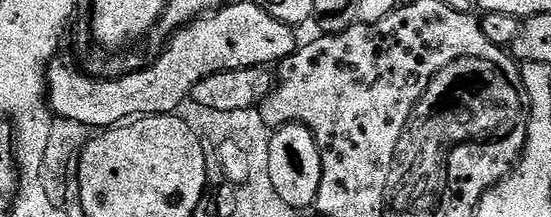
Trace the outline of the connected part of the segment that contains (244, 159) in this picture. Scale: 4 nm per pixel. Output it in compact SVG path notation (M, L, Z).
M189 100L187 109L188 126L199 133L211 148L212 145L216 148L216 153L220 156L220 165L228 176L229 186L233 190L242 185L254 187L254 181L250 181L252 175L256 171L270 169L262 165L270 165L270 143L272 142L270 126L262 119L259 108L246 111L210 111L210 107L202 107Z

